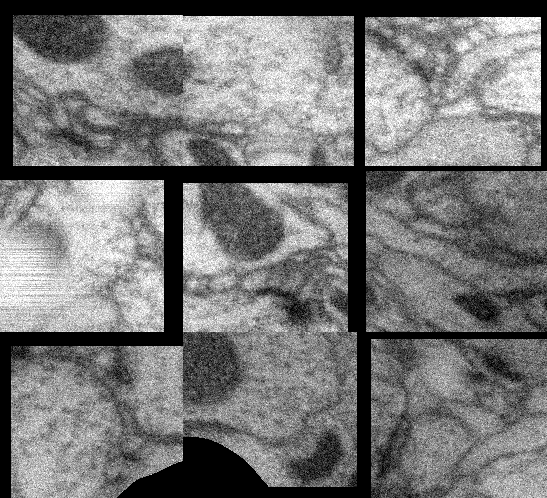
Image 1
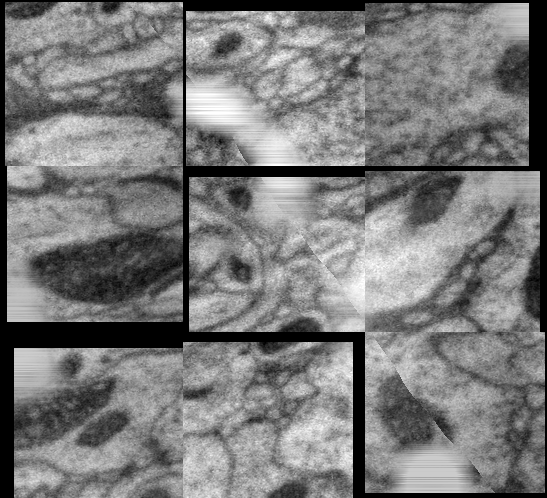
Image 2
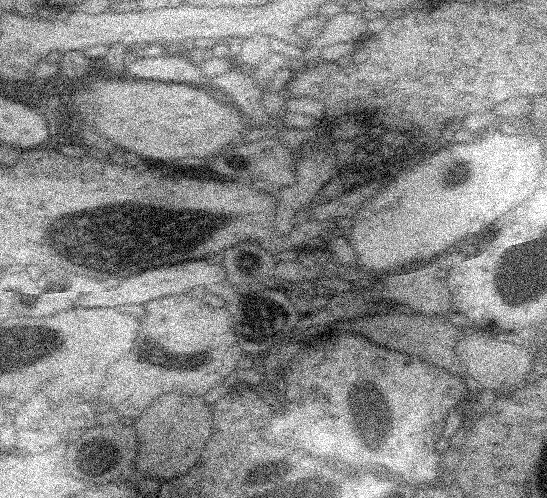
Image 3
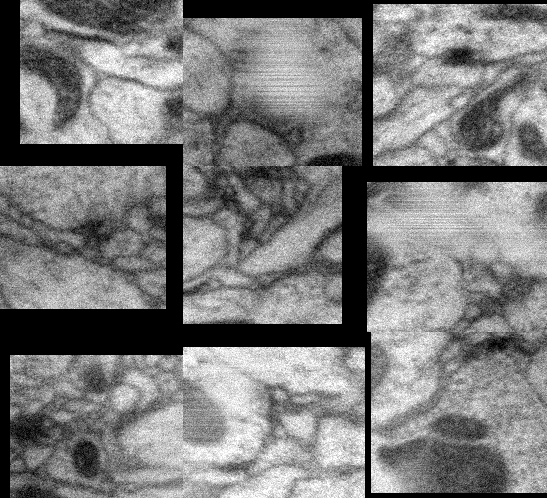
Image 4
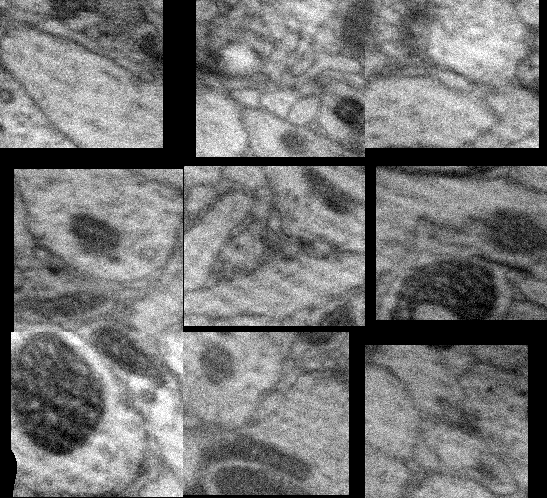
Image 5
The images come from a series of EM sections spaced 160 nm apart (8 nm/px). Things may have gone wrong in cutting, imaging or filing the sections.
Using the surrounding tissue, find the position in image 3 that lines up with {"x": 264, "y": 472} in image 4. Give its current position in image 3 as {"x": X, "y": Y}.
{"x": 464, "y": 316}

